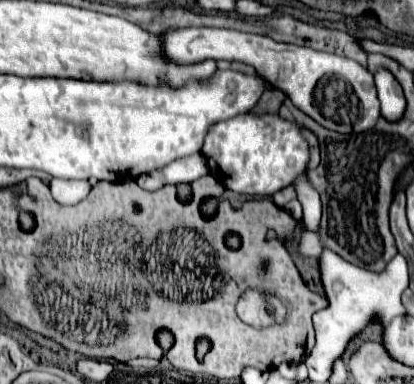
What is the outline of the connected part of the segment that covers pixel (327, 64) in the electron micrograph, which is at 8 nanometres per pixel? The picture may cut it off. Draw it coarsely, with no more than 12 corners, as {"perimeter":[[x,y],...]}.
{"perimeter":[[216,27],[162,31],[162,55],[254,63],[332,131],[380,117],[352,59]]}

